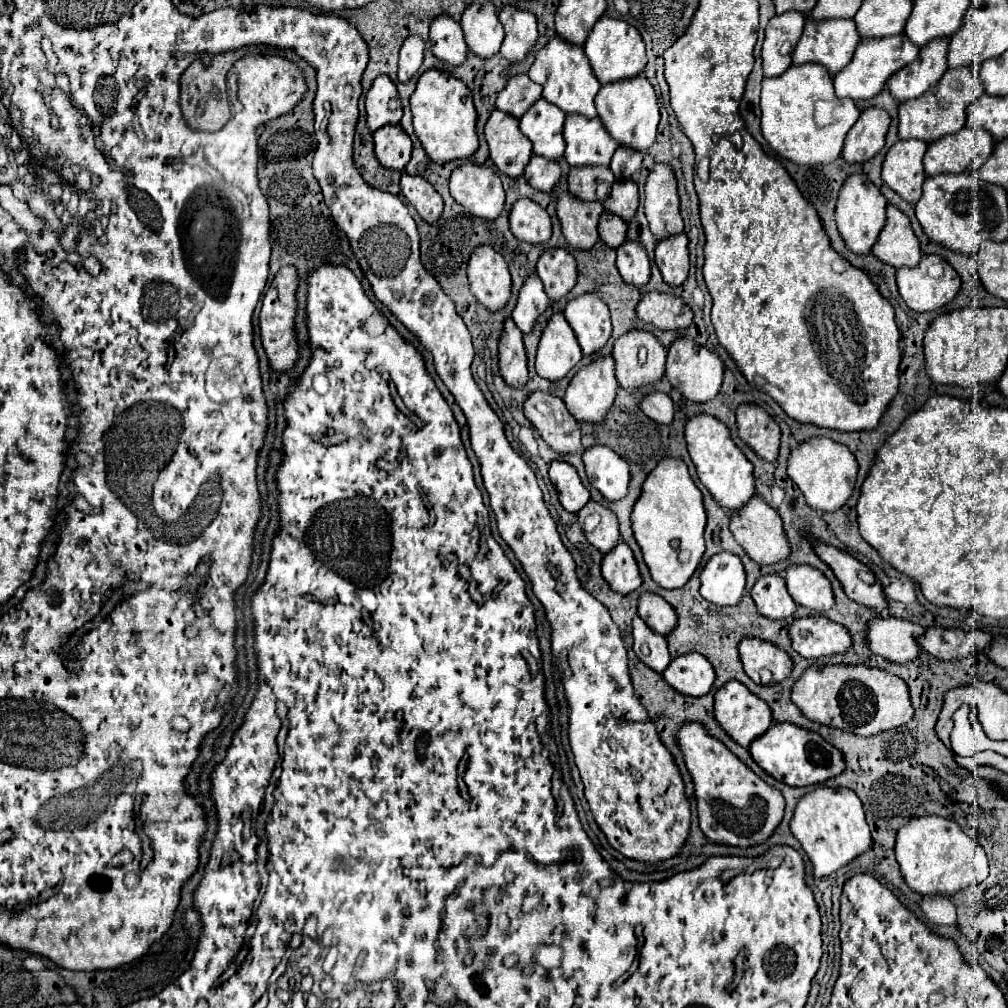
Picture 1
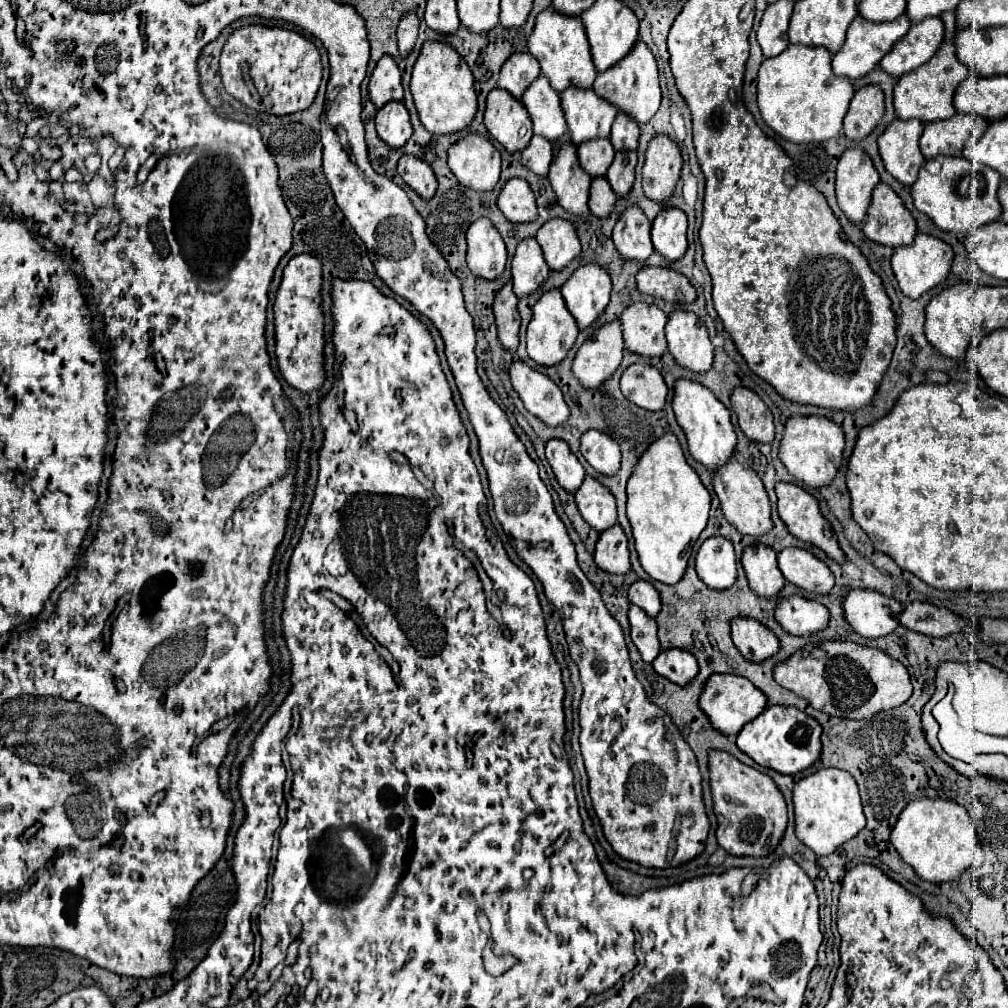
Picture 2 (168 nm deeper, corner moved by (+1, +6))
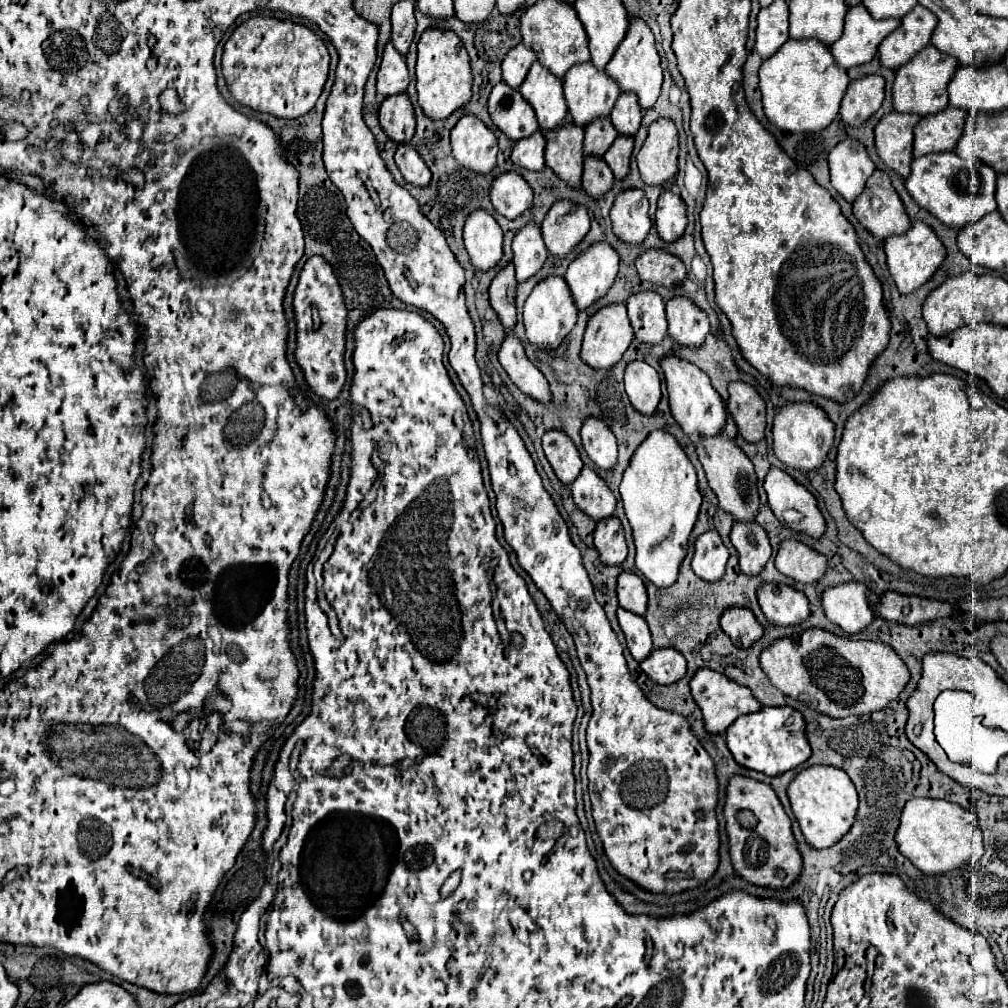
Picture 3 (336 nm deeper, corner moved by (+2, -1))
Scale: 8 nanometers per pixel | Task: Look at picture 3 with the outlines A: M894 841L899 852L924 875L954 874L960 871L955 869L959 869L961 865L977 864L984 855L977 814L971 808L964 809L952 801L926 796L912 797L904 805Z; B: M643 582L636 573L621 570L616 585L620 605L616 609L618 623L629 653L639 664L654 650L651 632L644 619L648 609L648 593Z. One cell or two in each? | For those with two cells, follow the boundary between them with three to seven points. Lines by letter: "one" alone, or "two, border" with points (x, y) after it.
A: one
B: two, border (620, 608), (624, 607), (643, 616)

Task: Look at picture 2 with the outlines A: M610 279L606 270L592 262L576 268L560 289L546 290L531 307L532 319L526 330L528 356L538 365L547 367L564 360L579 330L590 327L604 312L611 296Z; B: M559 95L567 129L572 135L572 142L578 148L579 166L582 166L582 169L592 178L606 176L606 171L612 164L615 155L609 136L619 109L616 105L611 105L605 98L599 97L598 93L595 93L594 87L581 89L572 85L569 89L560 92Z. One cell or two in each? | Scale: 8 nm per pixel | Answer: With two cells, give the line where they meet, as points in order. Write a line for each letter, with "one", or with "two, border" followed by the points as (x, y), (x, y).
A: two, border (559, 289), (566, 309), (573, 317), (579, 329)
B: two, border (608, 137), (593, 137), (577, 145)

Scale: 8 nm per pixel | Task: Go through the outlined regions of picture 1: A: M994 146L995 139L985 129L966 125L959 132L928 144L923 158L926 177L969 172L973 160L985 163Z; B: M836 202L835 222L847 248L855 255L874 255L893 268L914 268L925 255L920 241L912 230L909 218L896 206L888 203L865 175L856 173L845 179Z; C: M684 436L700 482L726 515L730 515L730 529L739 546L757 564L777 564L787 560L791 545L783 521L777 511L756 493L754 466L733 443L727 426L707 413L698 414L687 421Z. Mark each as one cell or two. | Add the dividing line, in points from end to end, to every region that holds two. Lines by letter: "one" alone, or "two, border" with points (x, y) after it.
A: one
B: two, border (888, 203), (886, 206), (886, 220), (872, 245), (872, 254)
C: two, border (755, 492), (745, 505), (729, 514)

